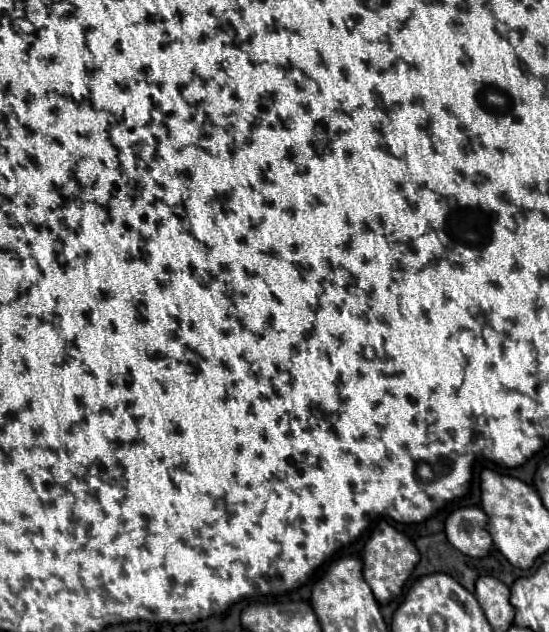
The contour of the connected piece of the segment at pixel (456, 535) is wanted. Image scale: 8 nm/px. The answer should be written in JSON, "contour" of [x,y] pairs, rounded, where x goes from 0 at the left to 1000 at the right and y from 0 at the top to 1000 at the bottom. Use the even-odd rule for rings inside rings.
{"contour":[[[838,802],[823,809],[809,828],[816,856],[856,881],[882,881],[896,866],[896,850],[882,837],[889,818],[874,802]]]}

